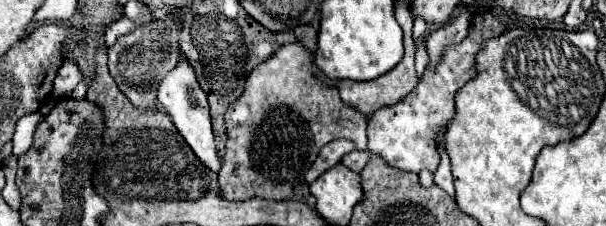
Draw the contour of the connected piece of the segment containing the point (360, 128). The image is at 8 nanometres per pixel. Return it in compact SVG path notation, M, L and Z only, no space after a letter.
M301 42L281 46L275 52L275 56L259 64L249 74L243 94L227 108L225 124L227 124L227 144L225 154L221 158L221 170L217 176L221 198L231 202L241 202L249 198L287 200L293 188L299 186L303 174L311 168L319 150L337 138L353 140L359 150L367 148L367 134L365 134L367 116L343 104L335 86L323 84L315 78L311 52Z

